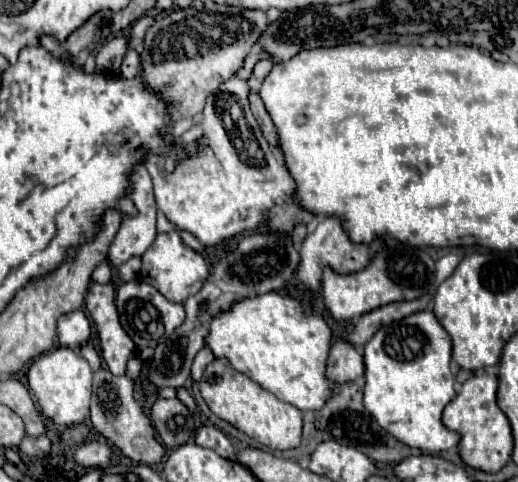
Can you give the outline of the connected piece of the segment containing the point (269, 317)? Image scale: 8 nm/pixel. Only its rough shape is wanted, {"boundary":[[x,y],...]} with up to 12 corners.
{"boundary":[[277,292],[235,300],[205,346],[279,400],[319,410],[331,328]]}

